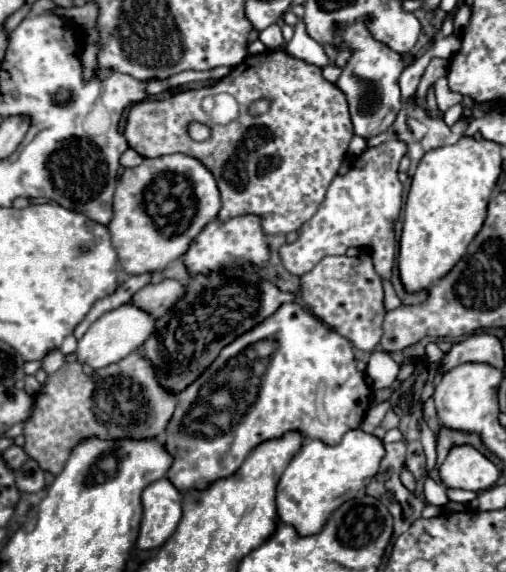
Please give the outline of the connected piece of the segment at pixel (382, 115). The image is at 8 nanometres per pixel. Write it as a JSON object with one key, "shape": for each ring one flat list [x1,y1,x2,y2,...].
{"shape":[[366,17,362,21,348,25,340,33,340,39,342,39,342,43,334,45,334,49,348,49,350,59,342,67,342,73,334,85,348,99,350,117,354,123,354,133,368,139,368,137,374,137,382,131,388,131,392,127,398,111,402,109,400,87,398,87,398,77,404,69,402,55,394,53,386,43,372,37,372,33,368,31]]}

